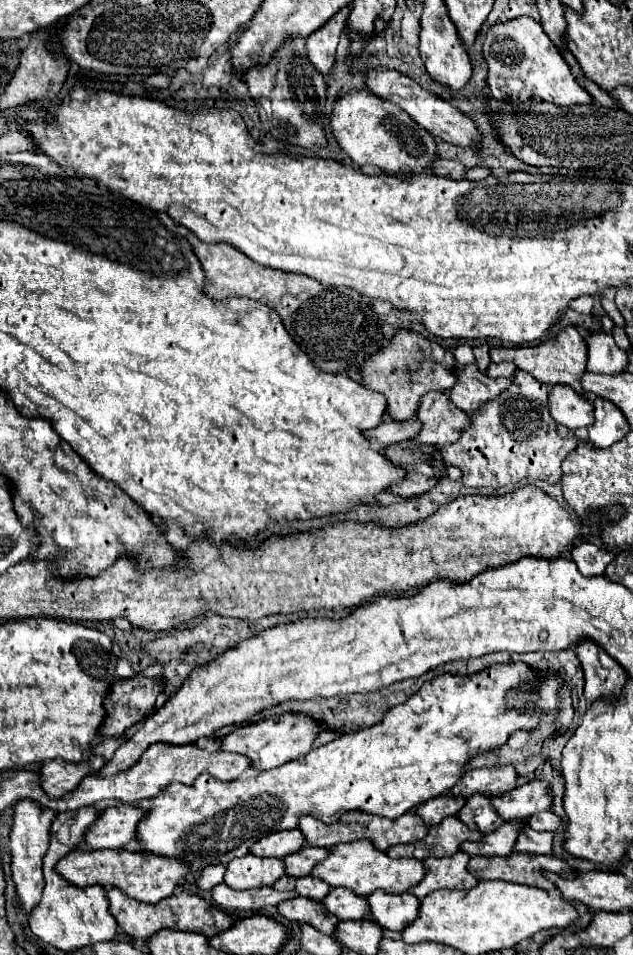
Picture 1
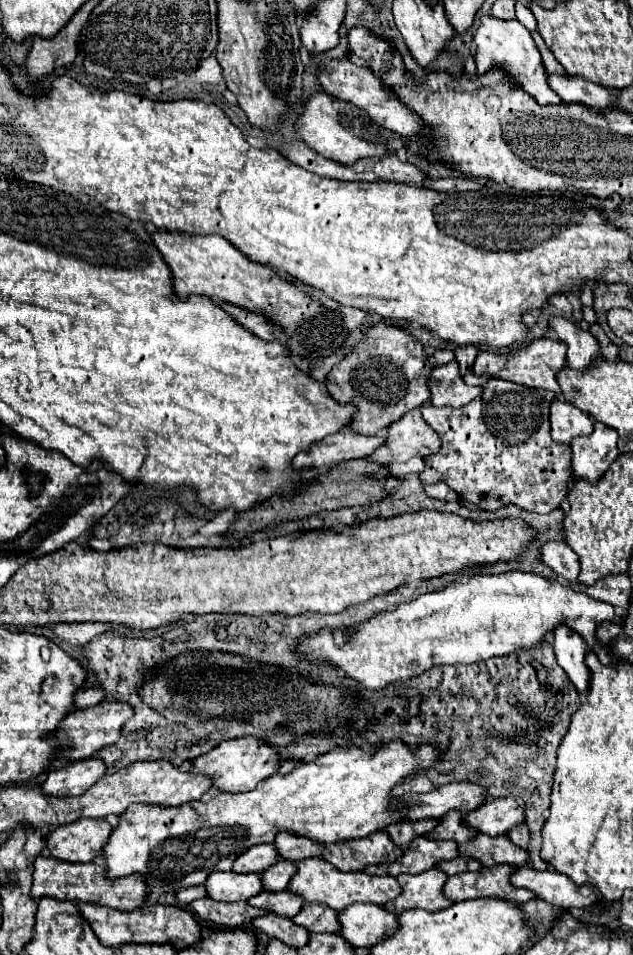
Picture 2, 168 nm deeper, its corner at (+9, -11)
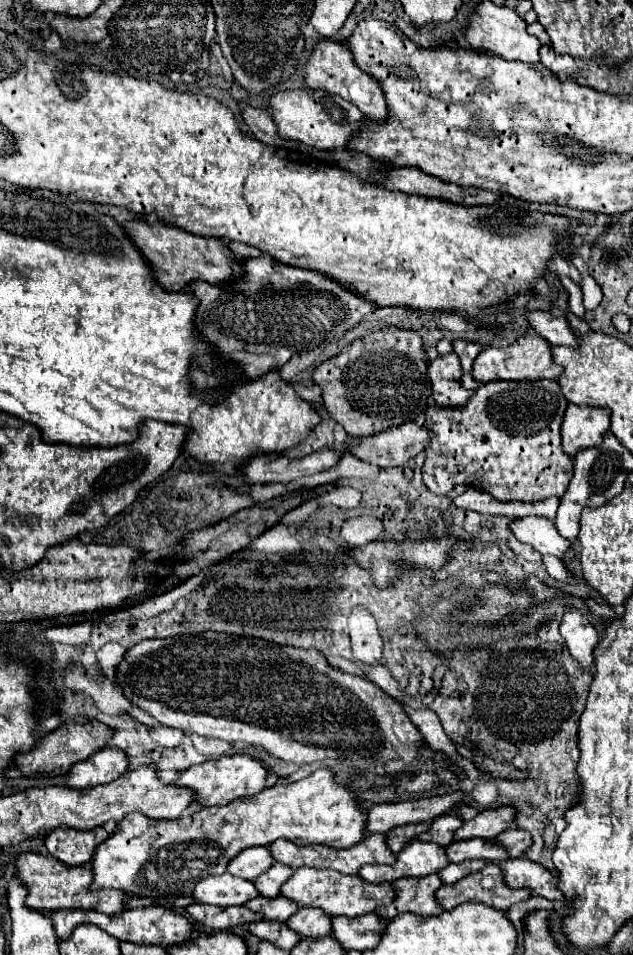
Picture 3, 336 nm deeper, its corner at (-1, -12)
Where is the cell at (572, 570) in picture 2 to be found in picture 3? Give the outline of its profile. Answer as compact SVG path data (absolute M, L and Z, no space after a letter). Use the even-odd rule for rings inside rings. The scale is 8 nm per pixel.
M523 517L509 523L509 529L521 543L531 545L541 555L561 557L571 547L567 539L561 539L557 529L553 527L553 521L549 521L547 517Z

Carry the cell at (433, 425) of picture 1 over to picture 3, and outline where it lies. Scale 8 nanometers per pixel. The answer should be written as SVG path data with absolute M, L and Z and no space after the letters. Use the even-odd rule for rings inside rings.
M415 423L391 427L389 431L349 441L349 453L379 467L405 465L429 445L429 431Z

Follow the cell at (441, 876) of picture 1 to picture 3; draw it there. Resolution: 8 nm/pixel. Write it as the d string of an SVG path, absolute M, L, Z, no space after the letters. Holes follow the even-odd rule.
M433 875L417 879L397 879L391 883L395 889L395 899L391 905L383 907L383 915L393 919L399 913L417 913L417 915L441 915L443 909L435 899L437 889L443 885L441 879Z

